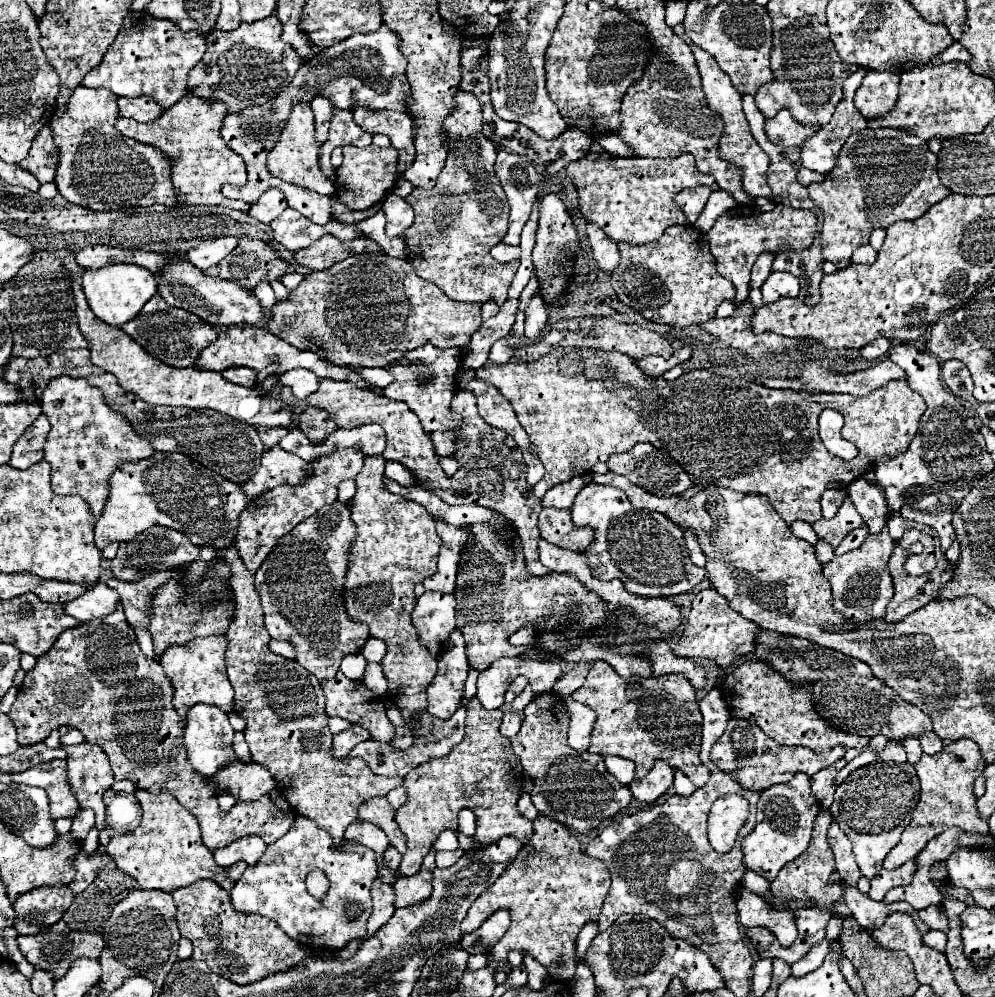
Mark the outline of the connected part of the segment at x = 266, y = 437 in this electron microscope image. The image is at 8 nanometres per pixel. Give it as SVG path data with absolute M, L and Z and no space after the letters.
M258 426L256 430L258 430L260 440L262 440L262 444L264 444L264 448L266 448L266 450L268 450L268 448L272 448L272 446L276 446L276 444L280 442L280 438L284 438L284 436L288 434L288 430L286 430L286 428L282 428L282 426L276 426L276 428Z

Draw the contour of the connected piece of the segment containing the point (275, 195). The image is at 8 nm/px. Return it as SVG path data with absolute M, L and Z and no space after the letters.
M270 188L258 202L254 202L248 210L250 216L254 216L256 220L264 222L264 224L270 224L276 216L282 214L282 210L286 208L286 200L284 200L284 194L276 188Z

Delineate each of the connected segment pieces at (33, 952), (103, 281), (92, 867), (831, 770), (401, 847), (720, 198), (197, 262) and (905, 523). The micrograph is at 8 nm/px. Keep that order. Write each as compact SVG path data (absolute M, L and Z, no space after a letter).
M58 920L56 924L48 926L46 930L38 932L38 934L32 934L32 936L18 936L18 948L20 952L24 954L24 958L34 964L36 968L44 970L44 972L50 972L54 976L54 980L60 980L70 964L76 960L76 958L92 958L92 960L100 960L100 954L102 954L102 948L104 948L104 940L102 940L102 934L96 934L96 932L78 932L78 930L70 930L68 924L64 920Z
M108 264L82 274L82 288L92 312L110 326L122 326L138 316L142 306L156 294L156 280L150 270L134 264Z
M80 846L76 858L72 860L72 868L76 870L76 876L74 876L74 880L68 884L68 888L70 888L74 894L86 890L86 888L94 882L100 864L102 864L102 856L100 856L100 852L86 854L86 852L82 850L82 846Z
M838 760L836 764L816 772L816 776L810 778L810 784L812 784L812 794L816 796L816 800L822 804L822 808L830 808L832 804L832 796L834 796L834 790L836 790L836 784L834 784L834 778L838 776L838 772L846 766L846 760Z
M372 798L372 800L368 800L368 804L360 806L360 818L382 828L386 832L390 844L394 844L394 848L400 854L404 854L406 852L406 840L404 840L404 834L400 832L398 824L394 820L394 812L396 810L384 798Z
M716 190L710 194L704 210L700 212L700 218L692 224L694 228L700 228L702 232L708 232L712 228L712 224L716 222L716 218L722 214L722 212L728 212L730 208L736 206L736 200L724 192L724 190Z
M218 238L212 242L204 242L196 248L192 248L186 258L190 260L190 264L194 264L196 268L200 268L202 272L208 270L210 266L216 266L226 254L232 252L232 248L236 248L238 238Z
M891 516L888 519L888 522L886 524L887 529L889 531L889 534L895 539L898 540L905 531L910 530L912 528L914 529L920 529L920 526L923 526L924 530L924 524L914 522L912 520L906 520L906 518L900 518L900 516Z

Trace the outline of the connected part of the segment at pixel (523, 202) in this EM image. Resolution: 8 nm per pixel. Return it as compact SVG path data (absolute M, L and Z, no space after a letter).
M504 150L498 152L498 158L494 162L494 172L510 204L510 224L508 224L508 232L502 238L502 242L520 244L520 232L538 196L540 176L528 158L520 154L504 152Z

